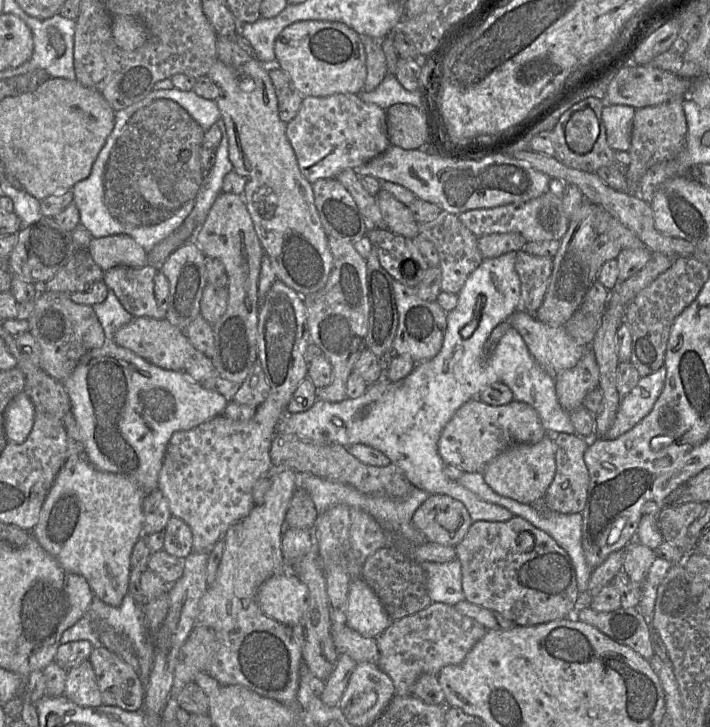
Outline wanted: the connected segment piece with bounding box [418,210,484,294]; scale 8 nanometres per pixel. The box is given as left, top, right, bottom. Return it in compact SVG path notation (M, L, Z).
M443 210L434 220L419 223L418 234L431 241L438 252L441 268L441 291L458 294L468 276L484 260L477 245L478 238L465 227L457 215Z

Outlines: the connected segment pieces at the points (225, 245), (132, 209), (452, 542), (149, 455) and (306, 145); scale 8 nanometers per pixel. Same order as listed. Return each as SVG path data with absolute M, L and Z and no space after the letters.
M222 192L194 235L194 241L207 258L220 260L226 268L229 298L224 314L212 325L214 355L211 362L223 379L240 386L257 361L258 283L265 254L243 195Z
M156 99L135 112L122 129L105 166L104 202L110 214L123 225L149 227L175 213L169 210L195 200L205 178L201 163L205 133L190 114L171 99Z
M431 494L415 511L412 522L427 541L449 546L456 546L472 524L464 504L445 494Z
M114 340L107 341L102 347L88 351L79 361L71 375L63 382L71 401L71 411L78 422L80 433L85 446L86 459L98 470L123 475L132 480L146 494L158 489L159 473L163 465L167 445L172 435L177 431L190 430L198 425L221 415L227 407L229 399L222 394L204 388L200 383L187 375L160 368L146 361L129 349L119 346Z
M357 94L303 97L297 115L286 123L286 136L301 173L311 184L322 178L335 178L345 169L357 168L385 152L391 145L386 111L362 101Z

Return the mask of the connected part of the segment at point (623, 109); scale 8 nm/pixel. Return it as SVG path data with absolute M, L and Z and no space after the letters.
M606 105L602 121L606 129L607 143L614 151L628 151L636 109L626 105Z

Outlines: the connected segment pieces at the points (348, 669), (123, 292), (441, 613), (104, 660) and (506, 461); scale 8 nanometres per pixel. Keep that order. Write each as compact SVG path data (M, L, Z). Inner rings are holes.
M340 654L334 671L325 681L325 688L320 699L327 706L339 706L348 681L357 662L348 654Z
M151 264L140 268L118 266L106 271L103 281L133 317L164 319L166 311L159 308L154 294L154 277L158 272L158 268Z
M432 602L421 611L392 621L376 637L378 666L392 679L395 695L412 695L411 689L421 675L437 676L443 667L460 664L486 631L482 624L461 614L453 605Z
M104 646L94 647L89 661L96 674L102 704L143 711L144 685L129 664Z
M547 434L537 443L513 445L497 455L486 465L483 477L497 494L523 504L532 504L543 498L554 478L555 471L555 443L553 435Z

